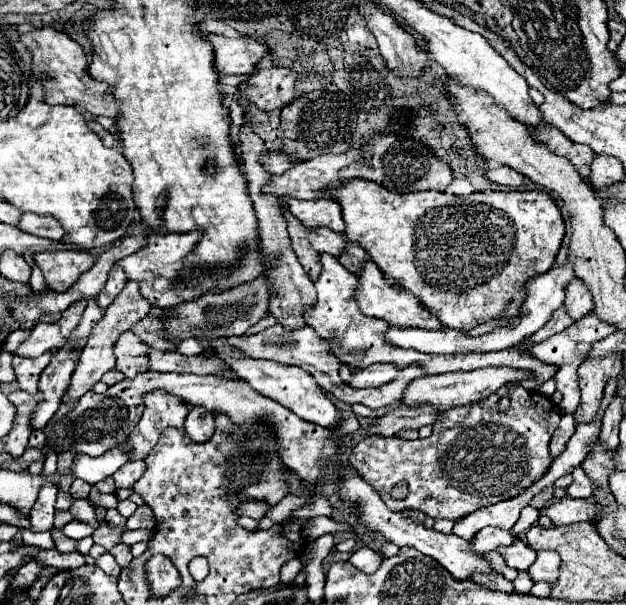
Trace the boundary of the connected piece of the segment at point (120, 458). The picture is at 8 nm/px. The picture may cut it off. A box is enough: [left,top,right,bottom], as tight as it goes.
[71,443,131,485]

